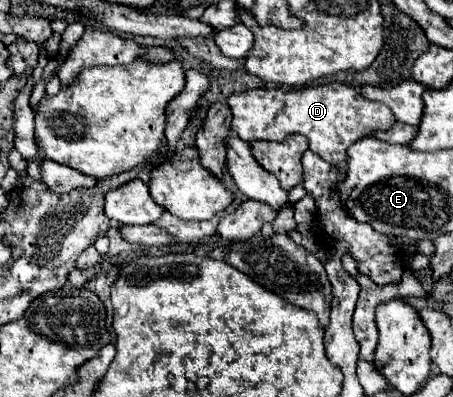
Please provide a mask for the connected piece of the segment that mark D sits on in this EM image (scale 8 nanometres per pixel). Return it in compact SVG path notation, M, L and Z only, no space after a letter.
M322 84L304 90L284 90L284 88L258 88L242 94L232 94L228 106L234 114L232 132L244 140L284 140L290 134L302 134L310 140L310 150L316 152L330 164L346 162L346 150L366 136L378 130L392 128L396 118L392 110L380 102L364 98L358 90L346 84Z

